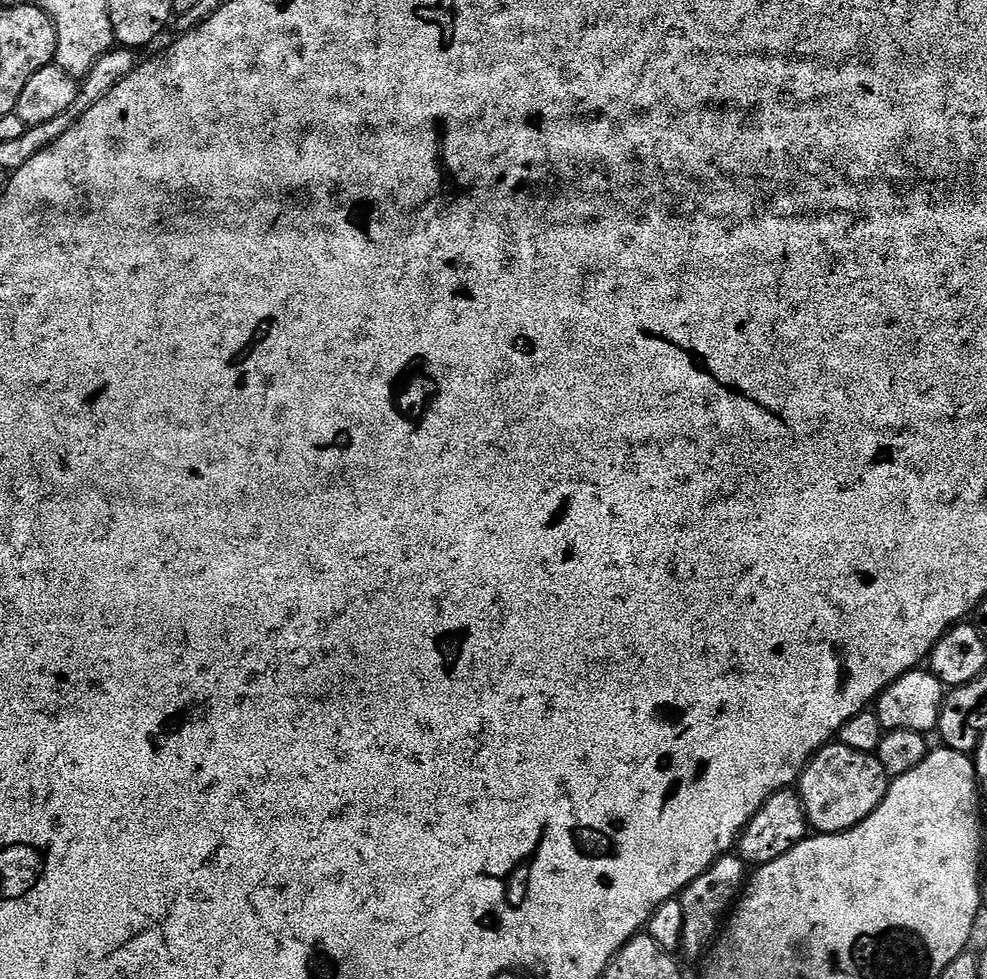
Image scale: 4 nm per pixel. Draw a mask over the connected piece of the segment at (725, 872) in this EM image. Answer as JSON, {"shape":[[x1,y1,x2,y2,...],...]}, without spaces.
{"shape":[[729,854,716,860,706,874,694,878,690,886,686,886,678,899,682,906,684,926,682,926,682,952,690,959,696,960,704,951,715,945,726,921,736,903,740,899,746,887,746,865,739,855]]}

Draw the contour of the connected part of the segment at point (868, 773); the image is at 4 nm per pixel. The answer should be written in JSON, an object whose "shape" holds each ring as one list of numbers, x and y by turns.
{"shape":[[833,742,824,745,813,756,812,761,805,766,804,772,798,781,798,791,804,809,808,814,808,823,817,833,831,834,833,832,848,832,854,826,858,826,864,819,876,809,888,793,890,777,886,770,882,770,882,762,870,752,850,750,850,746]]}

